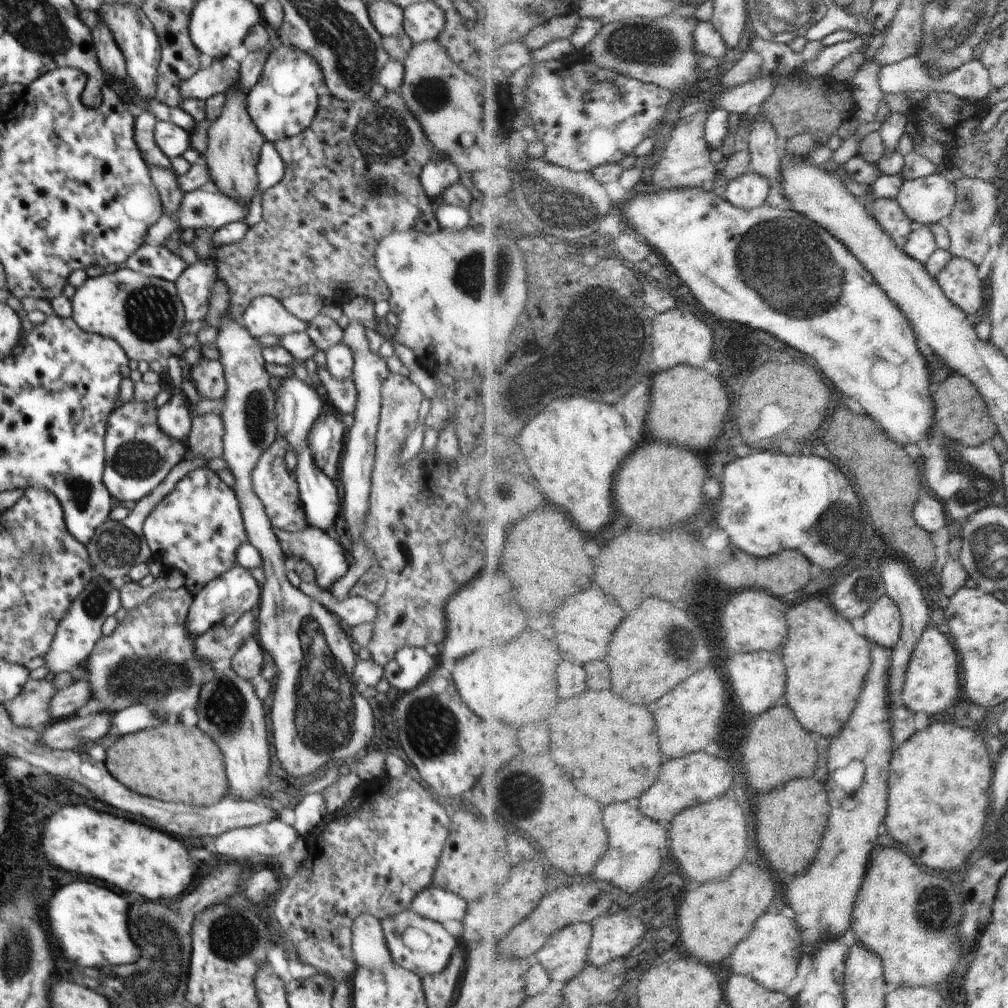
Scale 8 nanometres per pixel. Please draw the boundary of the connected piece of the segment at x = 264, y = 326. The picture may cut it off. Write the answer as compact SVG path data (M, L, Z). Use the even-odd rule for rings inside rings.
M257 296L248 304L242 315L242 323L255 339L268 334L286 336L307 329L308 323L292 316L281 301L273 296Z

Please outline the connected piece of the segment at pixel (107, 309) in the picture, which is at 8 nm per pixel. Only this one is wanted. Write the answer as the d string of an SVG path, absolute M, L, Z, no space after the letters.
M115 268L104 275L88 277L75 290L71 298L74 322L86 332L115 340L130 360L149 363L177 356L185 367L191 367L204 358L200 343L188 350L182 348L179 334L185 324L185 308L173 282Z

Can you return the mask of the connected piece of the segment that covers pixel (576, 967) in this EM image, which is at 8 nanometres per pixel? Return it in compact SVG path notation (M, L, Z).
M577 922L556 932L534 961L542 962L559 988L574 982L588 968L595 922Z

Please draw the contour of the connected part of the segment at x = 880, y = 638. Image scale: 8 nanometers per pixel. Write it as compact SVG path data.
M888 593L865 616L865 635L884 648L896 648L903 635L903 612Z

